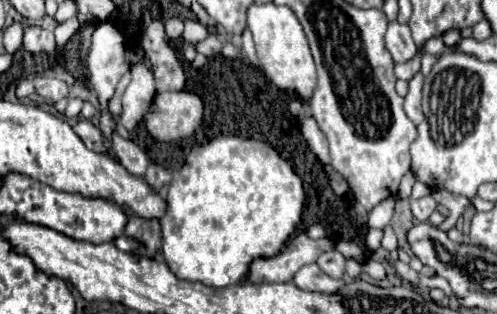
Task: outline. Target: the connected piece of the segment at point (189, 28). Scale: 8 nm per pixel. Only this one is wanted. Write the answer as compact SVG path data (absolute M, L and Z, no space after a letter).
M184 19L184 33L182 33L184 41L188 41L188 43L196 43L196 41L204 39L206 35L208 35L208 29L206 29L202 23L192 21L192 19Z

